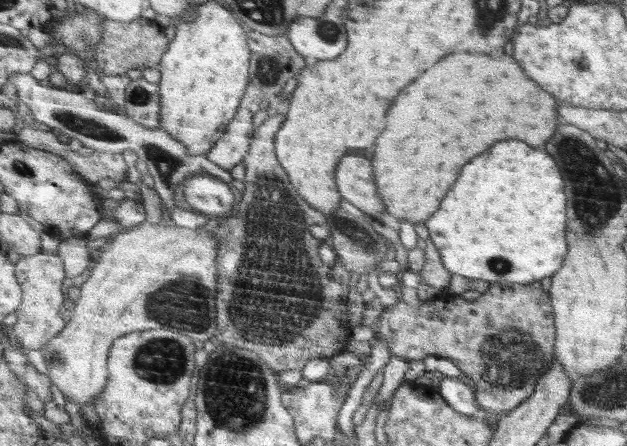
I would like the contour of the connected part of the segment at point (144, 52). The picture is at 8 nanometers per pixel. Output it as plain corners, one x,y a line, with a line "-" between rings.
139,17
123,23
105,18
102,21
102,40
94,48
94,60
105,75
123,75
129,69
143,71
147,67
158,65
169,44
164,28
155,20

